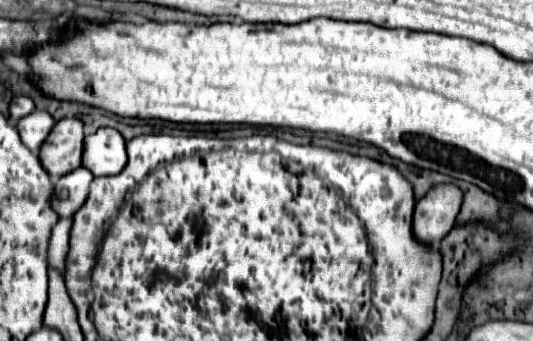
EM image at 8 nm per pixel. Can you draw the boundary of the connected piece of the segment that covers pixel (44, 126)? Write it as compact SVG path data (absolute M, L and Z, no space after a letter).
M41 110L31 112L29 116L21 118L21 122L17 126L21 142L25 142L25 146L29 146L29 150L39 152L45 138L49 136L53 124L55 124L55 120L47 112L41 112Z

